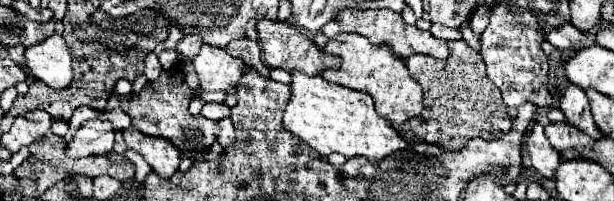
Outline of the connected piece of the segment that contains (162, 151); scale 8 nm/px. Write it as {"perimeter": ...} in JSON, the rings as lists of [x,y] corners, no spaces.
{"perimeter":[[[135,127],[125,129],[123,131],[123,139],[125,139],[125,143],[127,143],[129,149],[137,151],[139,155],[143,155],[143,159],[151,165],[151,169],[161,179],[169,179],[177,171],[181,153],[179,153],[177,147],[173,147],[171,141],[143,135]]]}

